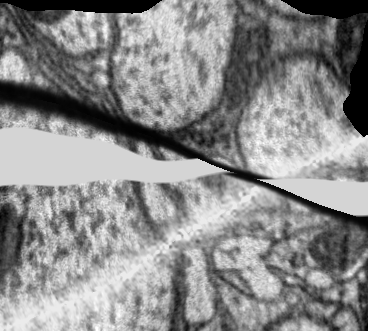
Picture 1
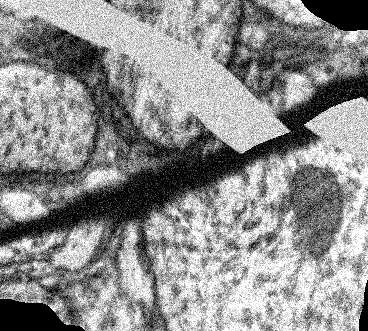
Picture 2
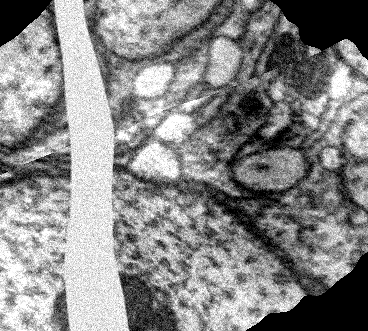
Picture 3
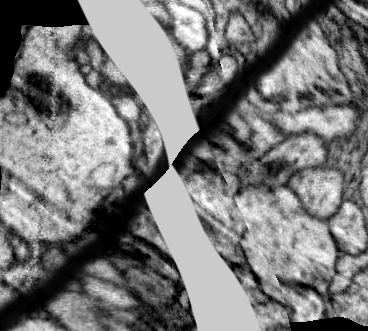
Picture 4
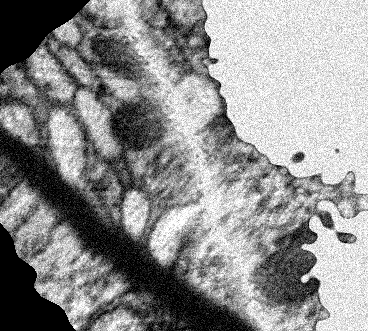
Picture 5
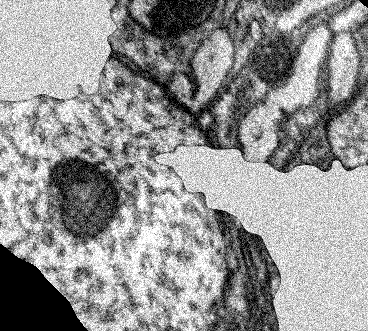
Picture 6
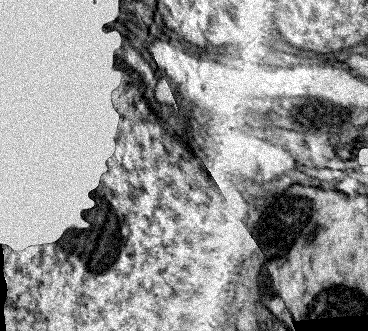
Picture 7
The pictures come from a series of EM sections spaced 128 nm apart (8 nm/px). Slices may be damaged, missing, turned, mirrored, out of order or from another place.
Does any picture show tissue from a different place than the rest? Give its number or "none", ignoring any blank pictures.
4

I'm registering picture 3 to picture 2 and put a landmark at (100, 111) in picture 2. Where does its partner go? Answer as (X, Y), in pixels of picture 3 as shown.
(108, 48)

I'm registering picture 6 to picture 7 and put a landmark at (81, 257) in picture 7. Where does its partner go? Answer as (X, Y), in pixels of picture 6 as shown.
(70, 191)

